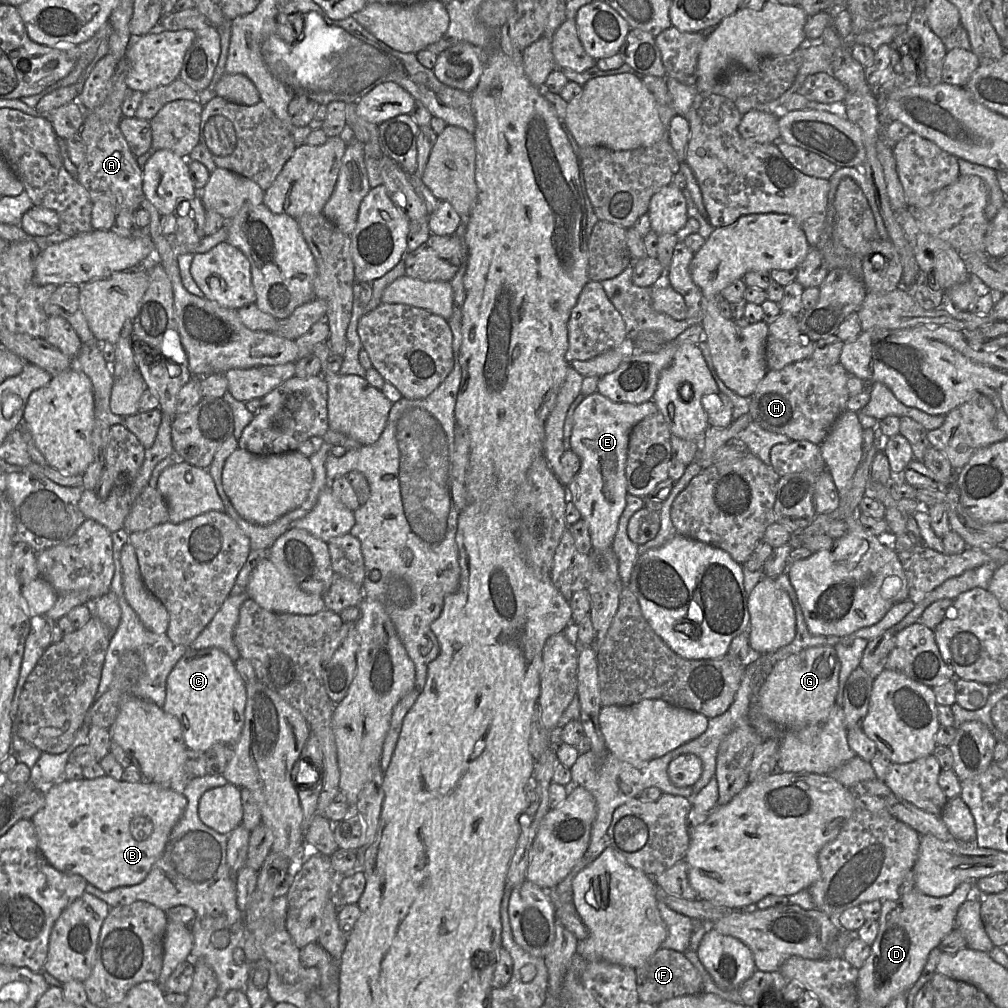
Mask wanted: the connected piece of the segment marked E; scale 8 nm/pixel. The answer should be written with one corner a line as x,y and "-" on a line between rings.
597,391
586,396
574,412
570,449
578,456
580,468
567,488
569,500
588,525
594,550
612,547
626,506
625,468
630,433
638,422
657,412
652,400
641,404
614,403

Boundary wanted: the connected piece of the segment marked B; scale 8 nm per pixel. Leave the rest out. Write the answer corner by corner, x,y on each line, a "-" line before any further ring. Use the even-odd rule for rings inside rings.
107,775
94,779
61,779
47,787
44,806
31,818
39,849
53,868
62,873
80,875
103,892
139,884
161,856
173,827
186,809
187,798
181,791
146,779
132,783

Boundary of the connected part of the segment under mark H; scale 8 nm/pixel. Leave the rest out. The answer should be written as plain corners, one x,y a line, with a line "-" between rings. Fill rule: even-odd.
807,358
778,371
768,371
750,397
749,414
764,430
795,440
820,445
838,417
847,410
850,398
848,372
840,364
820,365

